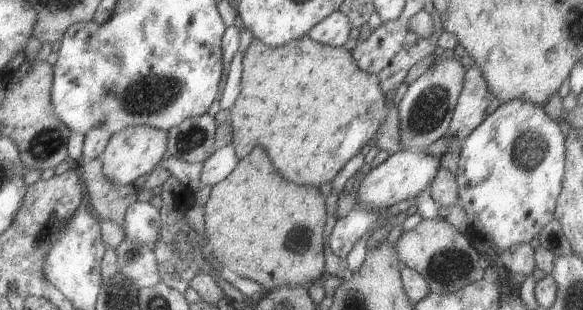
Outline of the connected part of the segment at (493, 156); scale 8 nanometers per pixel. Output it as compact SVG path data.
M520 98L502 103L486 120L461 141L460 162L455 172L460 206L466 210L471 235L490 240L498 250L530 242L555 218L558 196L565 172L565 136L562 124L546 114L545 106Z

